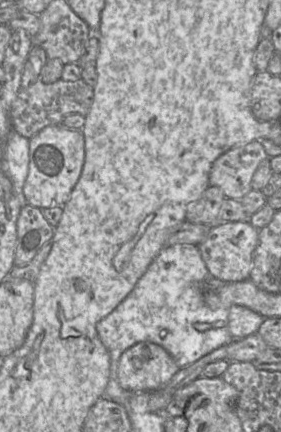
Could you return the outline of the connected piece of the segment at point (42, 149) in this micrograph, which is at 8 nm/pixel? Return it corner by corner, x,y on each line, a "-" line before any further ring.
60,125
43,128
29,139
29,171
23,192
27,203
40,209
64,207
75,187
85,160
85,141
82,130

